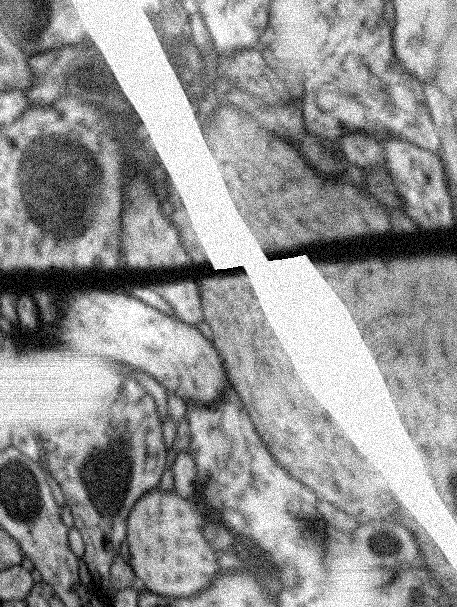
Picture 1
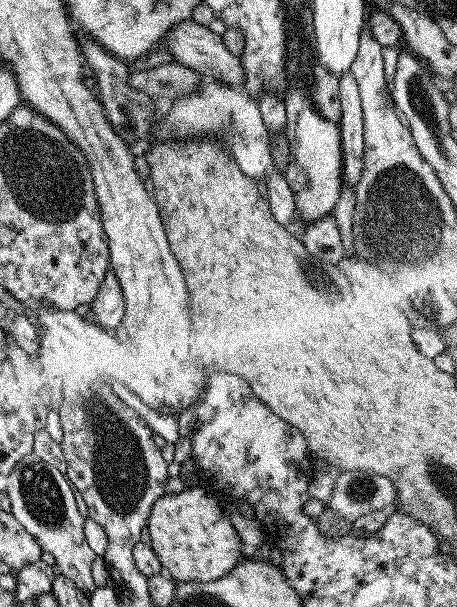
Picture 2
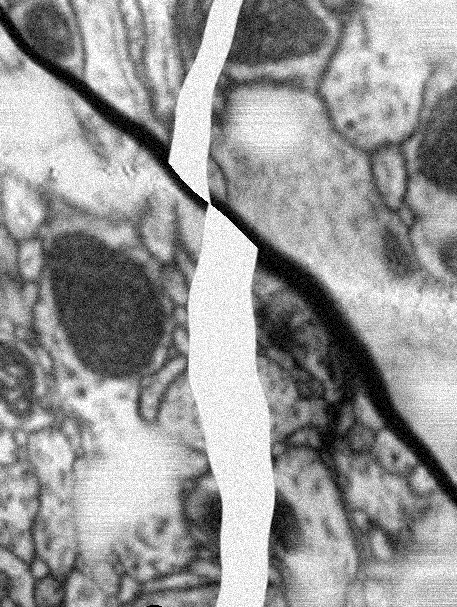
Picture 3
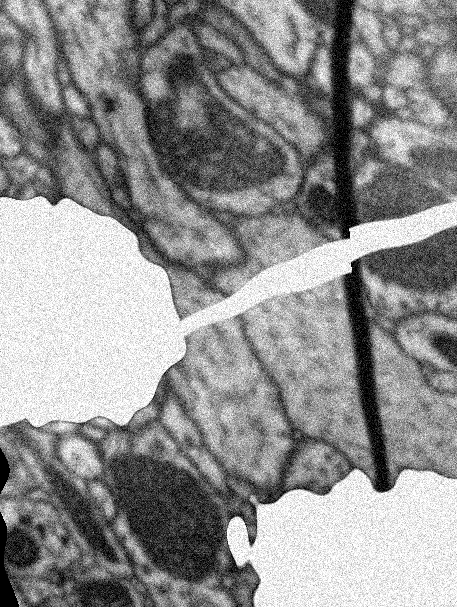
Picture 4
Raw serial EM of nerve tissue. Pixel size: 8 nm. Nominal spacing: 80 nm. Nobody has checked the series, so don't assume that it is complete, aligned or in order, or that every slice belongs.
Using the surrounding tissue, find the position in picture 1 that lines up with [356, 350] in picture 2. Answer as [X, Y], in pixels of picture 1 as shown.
[416, 361]

